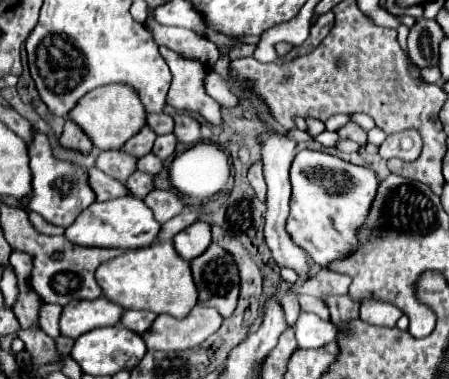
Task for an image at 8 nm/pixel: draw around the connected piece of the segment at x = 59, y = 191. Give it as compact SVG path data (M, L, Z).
M34 133L34 141L30 145L30 171L32 171L32 199L28 203L30 211L40 213L48 223L68 227L84 207L94 201L92 189L86 181L86 171L74 167L72 163L58 161L52 157L46 135Z

